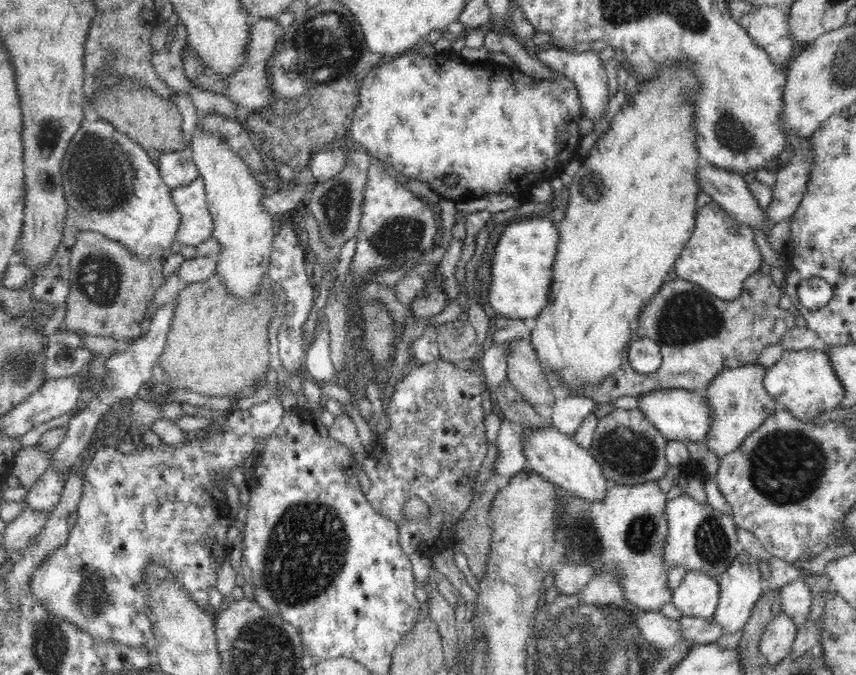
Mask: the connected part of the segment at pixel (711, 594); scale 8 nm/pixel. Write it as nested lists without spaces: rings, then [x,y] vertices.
[[[688,571],[682,582],[673,590],[672,604],[683,617],[712,621],[719,597],[719,579],[703,572]]]

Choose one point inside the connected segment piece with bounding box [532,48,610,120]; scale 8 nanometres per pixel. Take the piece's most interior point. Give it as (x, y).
(585, 69)

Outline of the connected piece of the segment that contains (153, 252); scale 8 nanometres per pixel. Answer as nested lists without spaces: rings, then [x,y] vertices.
[[[84,119],[77,131],[70,140],[61,166],[68,221],[76,225],[80,231],[96,231],[126,245],[128,251],[142,259],[160,258],[166,252],[169,256],[170,250],[178,247],[175,234],[181,221],[181,214],[172,202],[172,188],[160,176],[151,151],[140,146],[106,120],[90,122]]]

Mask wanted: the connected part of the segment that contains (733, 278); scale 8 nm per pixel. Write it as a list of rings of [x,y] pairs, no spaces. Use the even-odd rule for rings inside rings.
[[[711,201],[697,208],[694,232],[673,267],[677,278],[729,301],[739,297],[743,280],[758,271],[762,262],[752,229],[733,219],[718,203]]]

